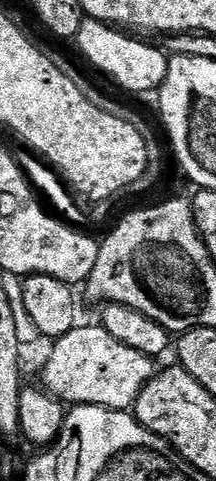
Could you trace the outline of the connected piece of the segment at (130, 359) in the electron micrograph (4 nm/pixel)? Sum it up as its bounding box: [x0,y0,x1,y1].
[40,323,156,410]

